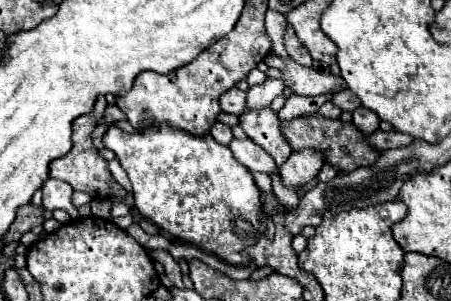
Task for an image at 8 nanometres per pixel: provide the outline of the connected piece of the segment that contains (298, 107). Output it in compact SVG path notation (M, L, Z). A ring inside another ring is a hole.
M292 94L292 96L286 98L284 108L280 110L280 118L284 122L284 120L292 120L292 118L298 118L298 116L304 116L304 114L310 114L310 112L316 112L328 100L332 100L332 94L310 96L310 98L308 96L298 98L296 94Z

